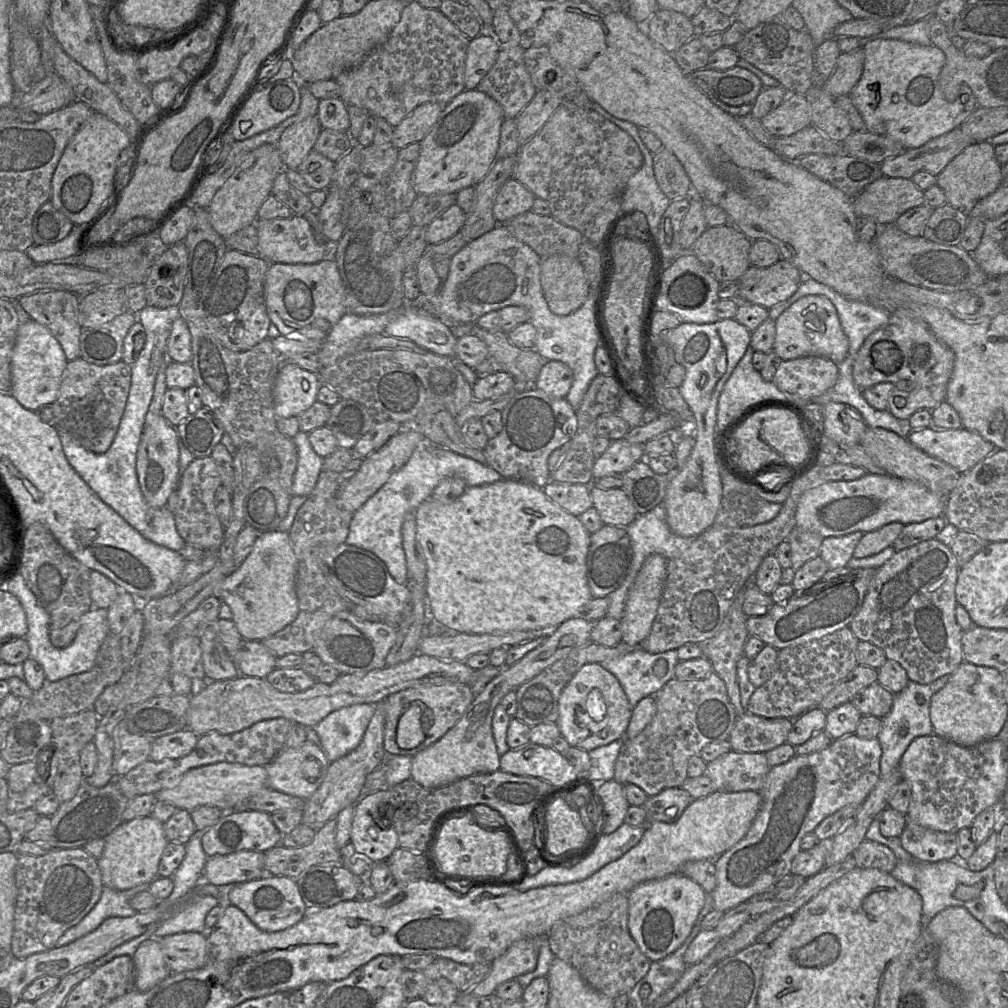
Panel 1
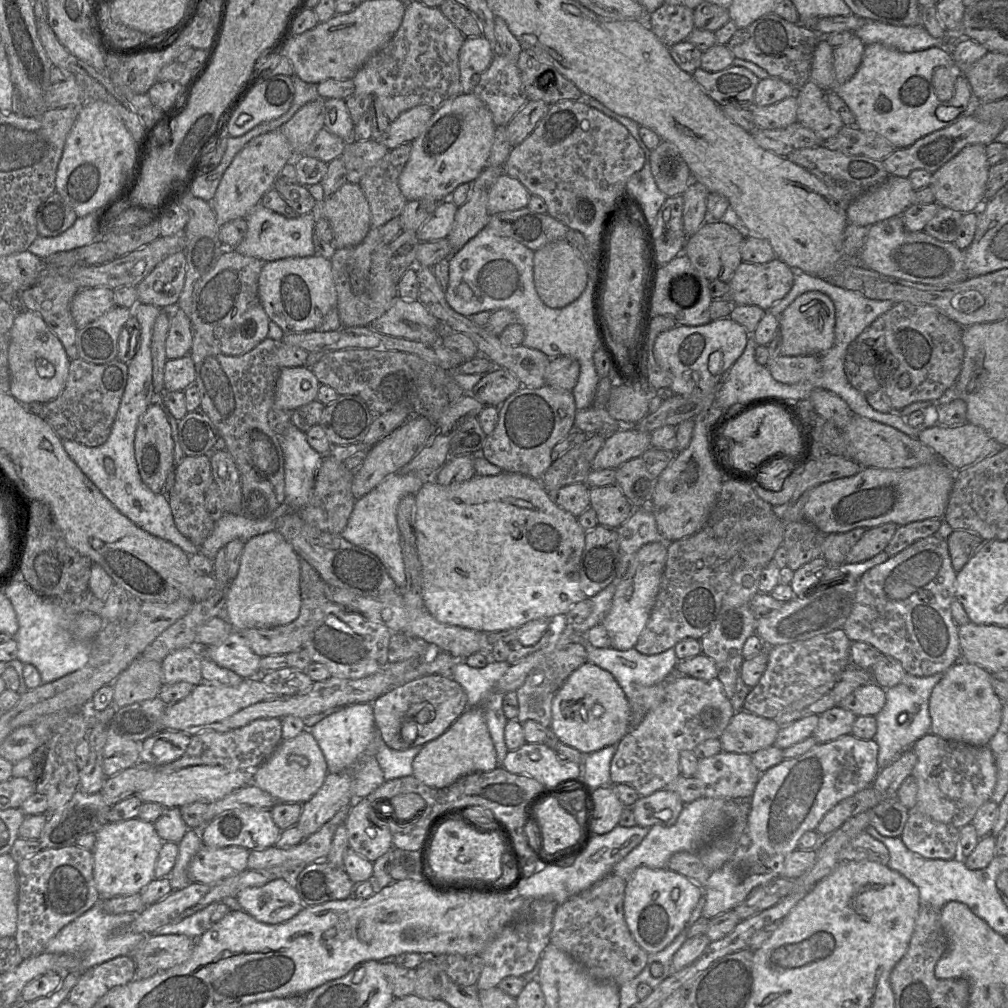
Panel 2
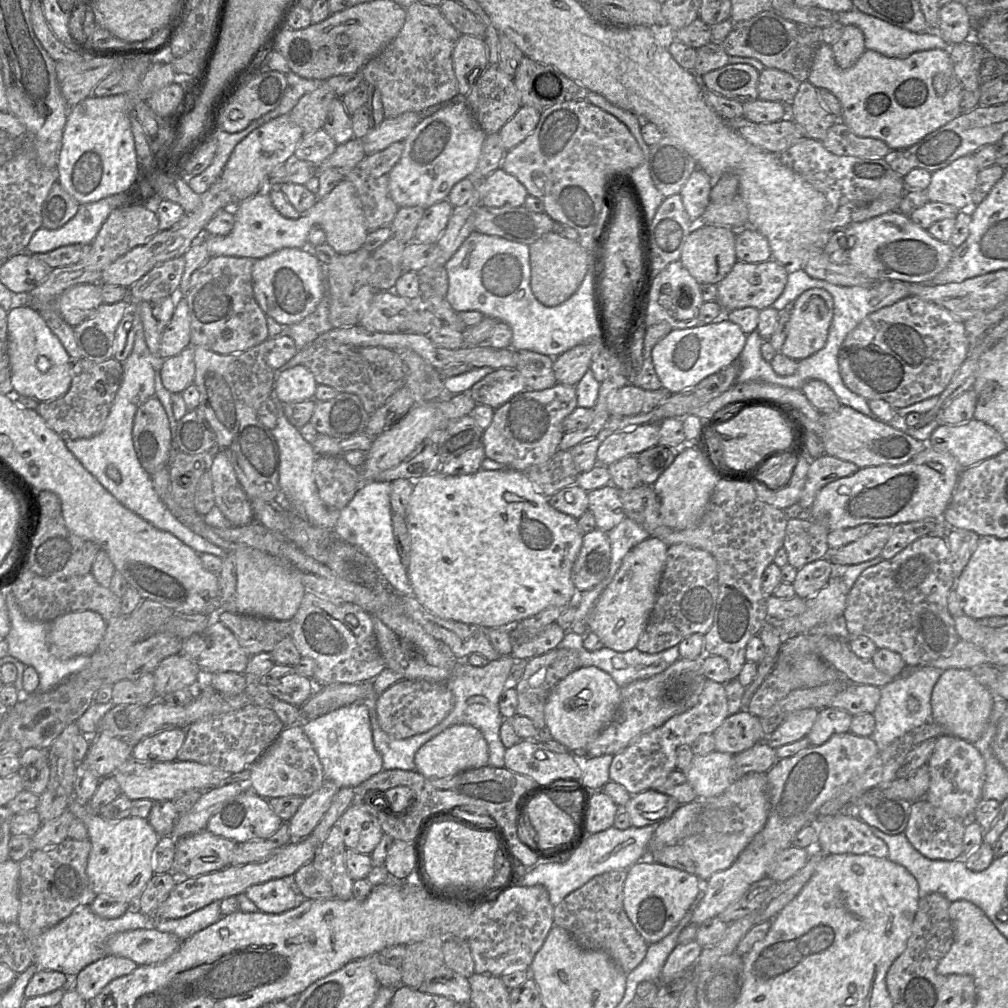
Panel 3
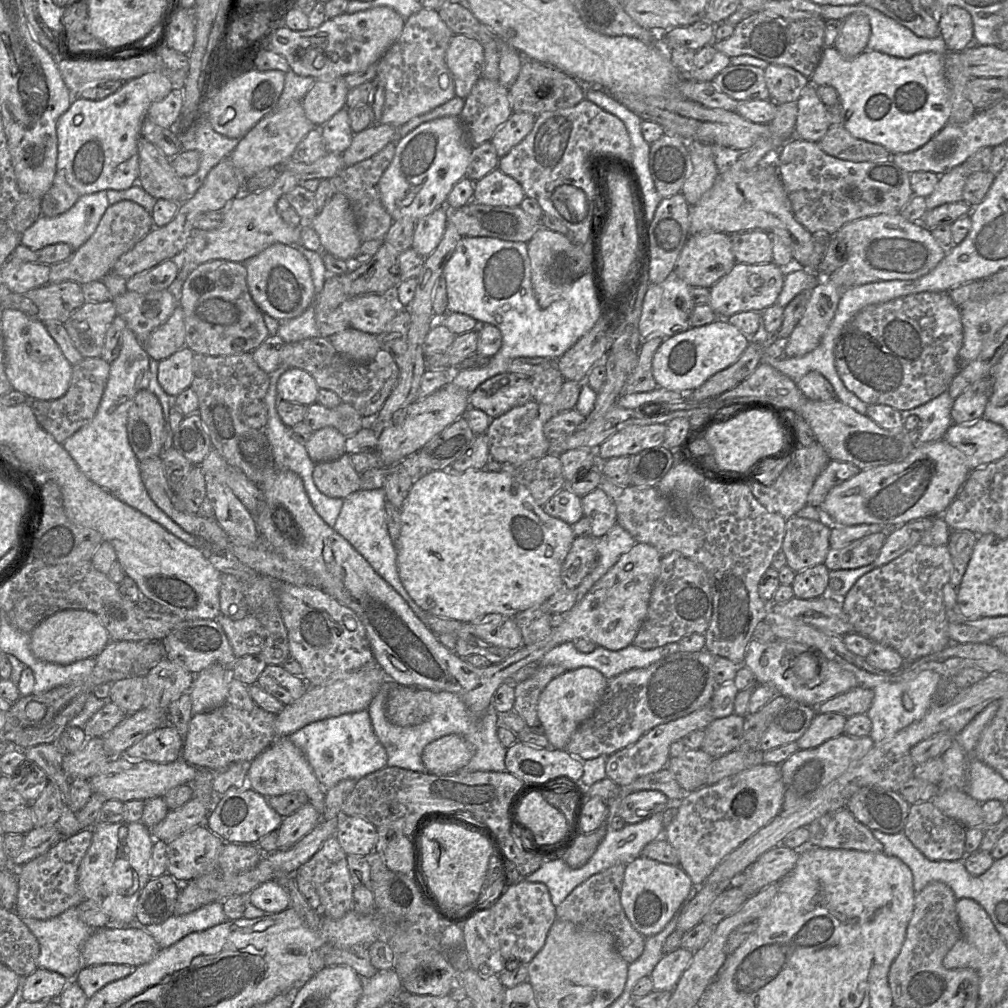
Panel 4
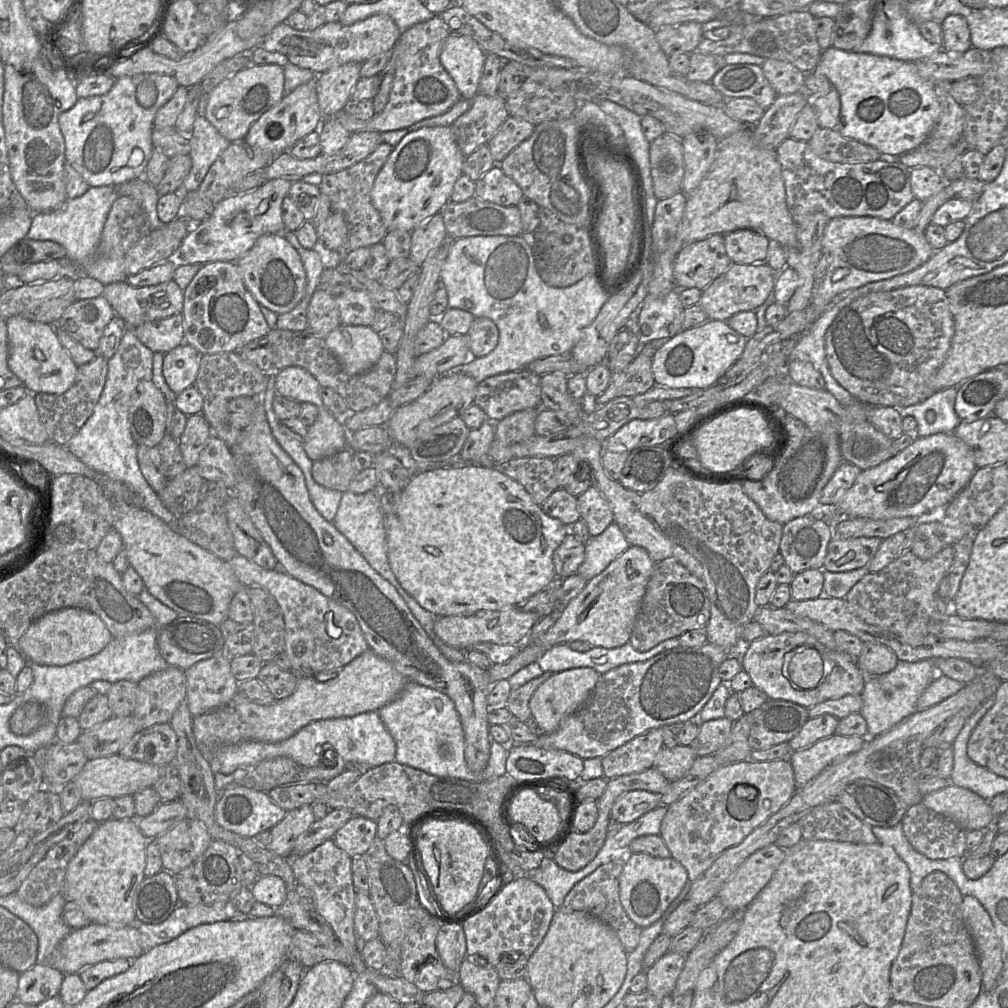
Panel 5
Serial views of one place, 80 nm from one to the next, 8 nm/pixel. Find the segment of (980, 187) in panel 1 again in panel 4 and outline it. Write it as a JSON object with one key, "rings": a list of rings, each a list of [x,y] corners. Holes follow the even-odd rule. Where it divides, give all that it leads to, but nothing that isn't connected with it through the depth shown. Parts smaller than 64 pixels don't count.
{"rings":[[[962,164],[940,175],[934,191],[925,198],[926,210],[963,201],[963,188],[968,176]]]}

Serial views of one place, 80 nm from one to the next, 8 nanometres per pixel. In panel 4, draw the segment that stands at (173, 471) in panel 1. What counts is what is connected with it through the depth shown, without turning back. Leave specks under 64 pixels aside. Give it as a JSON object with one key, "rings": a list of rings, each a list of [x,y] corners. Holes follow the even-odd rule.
{"rings":[[[149,389],[140,390],[128,411],[129,443],[141,462],[161,456],[164,442],[164,415],[157,396]]]}

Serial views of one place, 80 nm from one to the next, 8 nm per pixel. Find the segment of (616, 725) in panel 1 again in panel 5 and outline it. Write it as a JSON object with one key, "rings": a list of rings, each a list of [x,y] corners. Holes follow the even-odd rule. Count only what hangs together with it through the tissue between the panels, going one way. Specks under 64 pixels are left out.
{"rings":[[[579,667],[554,673],[544,681],[529,701],[531,715],[543,732],[554,732],[565,717],[581,707],[594,690],[599,677],[600,674],[593,668]]]}

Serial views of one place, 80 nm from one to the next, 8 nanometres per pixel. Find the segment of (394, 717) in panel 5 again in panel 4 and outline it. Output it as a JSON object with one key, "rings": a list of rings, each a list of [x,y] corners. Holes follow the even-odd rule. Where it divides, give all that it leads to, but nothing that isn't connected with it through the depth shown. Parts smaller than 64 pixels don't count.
{"rings":[[[386,678],[367,709],[373,731],[386,750],[387,766],[428,773],[421,759],[425,746],[443,736],[458,734],[474,746],[474,756],[469,763],[459,771],[506,771],[505,757],[507,748],[502,745],[497,735],[498,712],[493,707],[492,702],[483,716],[477,718],[469,712],[464,702],[457,695],[446,691],[432,692],[429,698],[429,703],[432,708],[430,717],[421,724],[402,727],[392,724],[387,719],[385,712],[388,696],[395,685],[397,684]]]}

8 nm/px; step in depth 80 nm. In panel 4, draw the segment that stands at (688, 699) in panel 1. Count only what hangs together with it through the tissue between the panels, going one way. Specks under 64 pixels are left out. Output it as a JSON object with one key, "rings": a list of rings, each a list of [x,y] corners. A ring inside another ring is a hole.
{"rings":[[[710,703],[676,720],[657,725],[645,733],[635,743],[609,755],[606,763],[606,775],[619,786],[626,786],[635,779],[657,772],[666,767],[670,755],[670,746],[694,730],[704,730],[714,720]]]}

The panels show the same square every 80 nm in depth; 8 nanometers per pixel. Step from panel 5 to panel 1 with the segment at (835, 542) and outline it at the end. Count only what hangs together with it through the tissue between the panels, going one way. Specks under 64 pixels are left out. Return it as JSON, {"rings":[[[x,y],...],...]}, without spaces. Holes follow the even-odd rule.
{"rings":[[[893,522],[877,530],[864,533],[853,552],[853,558],[876,555],[885,548],[892,546],[903,527],[902,523]]]}

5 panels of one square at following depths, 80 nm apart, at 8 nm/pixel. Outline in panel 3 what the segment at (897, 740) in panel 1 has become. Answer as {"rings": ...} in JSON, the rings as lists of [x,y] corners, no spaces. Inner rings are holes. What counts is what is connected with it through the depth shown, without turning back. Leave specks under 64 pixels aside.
{"rings":[[[922,667],[908,677],[894,680],[880,688],[881,697],[872,713],[875,718],[875,729],[870,736],[875,741],[878,751],[884,750],[894,740],[914,728],[933,722],[931,696],[934,685],[943,672],[943,670],[933,667]],[[909,697],[914,697],[919,701],[920,708],[915,713],[909,712],[907,709]]]}

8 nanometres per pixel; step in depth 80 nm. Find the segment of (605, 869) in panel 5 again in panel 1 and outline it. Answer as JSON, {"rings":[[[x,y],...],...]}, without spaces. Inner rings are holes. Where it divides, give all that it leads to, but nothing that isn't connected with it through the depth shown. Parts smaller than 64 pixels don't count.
{"rings":[[[614,893],[601,904],[555,923],[547,934],[551,951],[578,971],[596,991],[615,1000],[630,991],[649,971],[651,962],[628,930],[628,894]]]}

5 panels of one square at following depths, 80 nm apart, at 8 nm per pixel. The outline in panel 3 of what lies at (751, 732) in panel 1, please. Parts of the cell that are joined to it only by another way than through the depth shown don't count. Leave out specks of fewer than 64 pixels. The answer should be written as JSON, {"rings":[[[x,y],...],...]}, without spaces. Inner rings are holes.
{"rings":[[[747,710],[729,715],[712,734],[715,751],[731,755],[751,748],[766,737],[759,717]]]}

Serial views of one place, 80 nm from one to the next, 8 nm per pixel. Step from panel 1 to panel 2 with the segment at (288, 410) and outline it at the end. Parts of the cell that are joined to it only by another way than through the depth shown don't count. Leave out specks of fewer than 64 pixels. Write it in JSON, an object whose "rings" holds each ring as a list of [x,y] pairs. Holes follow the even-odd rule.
{"rings":[[[306,366],[281,368],[277,377],[273,406],[293,411],[317,398],[319,383]]]}

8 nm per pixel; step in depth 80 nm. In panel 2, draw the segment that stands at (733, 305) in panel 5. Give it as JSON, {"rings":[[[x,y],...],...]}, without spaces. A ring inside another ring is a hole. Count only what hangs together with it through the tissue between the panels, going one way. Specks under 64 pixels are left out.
{"rings":[[[777,257],[766,263],[742,261],[728,282],[728,297],[722,299],[729,299],[734,305],[756,305],[768,311],[788,294],[793,287],[794,278],[794,270]]]}

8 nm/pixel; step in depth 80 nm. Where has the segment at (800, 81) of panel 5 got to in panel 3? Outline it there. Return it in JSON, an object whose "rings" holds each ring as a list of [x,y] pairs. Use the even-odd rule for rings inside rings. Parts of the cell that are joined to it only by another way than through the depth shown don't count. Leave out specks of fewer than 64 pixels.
{"rings":[[[765,67],[757,82],[758,99],[791,103],[800,84],[801,82],[788,72]]]}

